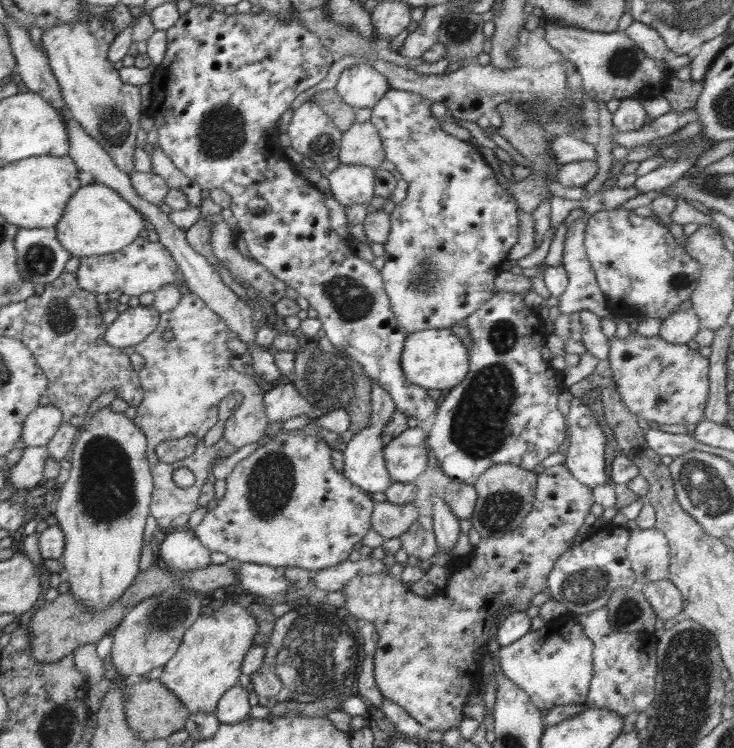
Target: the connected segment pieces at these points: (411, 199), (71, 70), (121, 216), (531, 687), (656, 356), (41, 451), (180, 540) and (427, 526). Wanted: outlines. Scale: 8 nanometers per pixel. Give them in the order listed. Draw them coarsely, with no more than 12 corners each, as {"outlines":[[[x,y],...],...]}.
{"outlines":[[[431,99],[372,108],[407,182],[378,262],[398,328],[495,292],[519,204]],[[108,14],[44,30],[72,118],[132,173],[140,86]],[[104,184],[81,186],[55,233],[72,257],[117,252],[149,228]],[[567,613],[501,646],[540,710],[585,705],[593,642]],[[636,332],[609,338],[614,388],[653,426],[698,424],[709,359]],[[45,446],[22,449],[18,463],[7,469],[13,491],[45,483],[49,452]],[[194,531],[168,534],[158,558],[173,570],[206,568]],[[419,516],[398,537],[412,561],[430,559],[438,547],[433,516]]]}

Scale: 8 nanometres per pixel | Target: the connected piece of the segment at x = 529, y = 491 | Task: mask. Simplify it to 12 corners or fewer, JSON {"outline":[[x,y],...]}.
{"outline":[[490,466],[473,484],[481,538],[516,531],[532,511],[537,474]]}

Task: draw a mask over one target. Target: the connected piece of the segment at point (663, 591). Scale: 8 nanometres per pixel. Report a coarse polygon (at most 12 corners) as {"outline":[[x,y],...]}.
{"outline":[[670,579],[640,588],[659,619],[683,617],[681,593]]}

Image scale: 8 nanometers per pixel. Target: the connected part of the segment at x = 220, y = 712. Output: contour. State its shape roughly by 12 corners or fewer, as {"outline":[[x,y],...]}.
{"outline":[[231,686],[218,701],[221,723],[249,716],[248,691]]}

